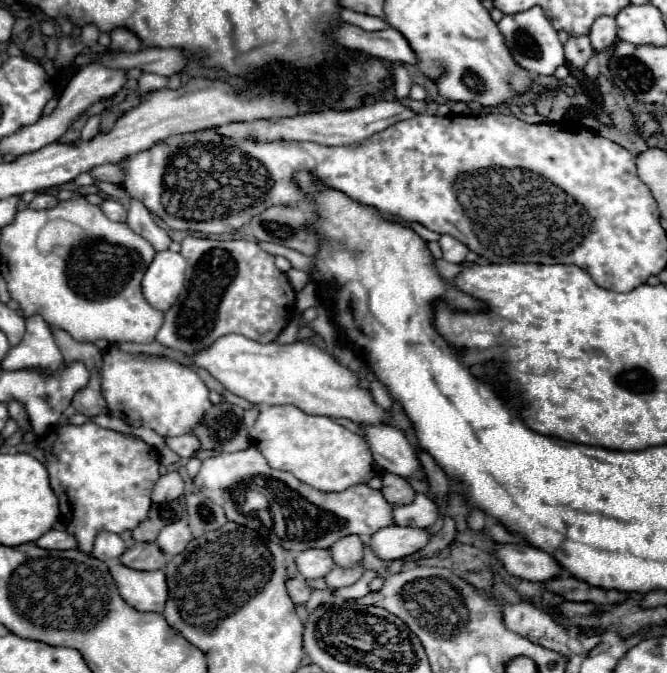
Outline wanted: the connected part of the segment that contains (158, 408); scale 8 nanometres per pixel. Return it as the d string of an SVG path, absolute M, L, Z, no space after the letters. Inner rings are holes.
M109 349L103 355L101 393L113 417L133 427L153 429L161 437L193 433L195 423L203 419L207 407L213 407L207 385L189 367L167 357L139 357L117 349Z

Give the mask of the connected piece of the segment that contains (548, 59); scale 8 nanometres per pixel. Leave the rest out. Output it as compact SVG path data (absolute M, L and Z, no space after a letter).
M533 7L523 13L517 13L517 15L505 15L499 21L499 29L507 41L507 47L511 49L511 55L527 71L531 71L535 75L553 75L553 71L559 65L565 65L563 45L559 43L557 31L553 29L551 21L545 17L541 7Z

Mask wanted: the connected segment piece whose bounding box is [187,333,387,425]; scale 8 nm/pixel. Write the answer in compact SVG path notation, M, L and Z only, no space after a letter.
M231 333L219 337L211 347L187 355L187 359L207 369L227 391L259 405L295 405L309 415L345 417L355 423L375 425L387 423L381 407L373 403L369 391L359 389L357 377L347 367L339 365L335 357L319 349L311 341L295 341L291 345L257 343L243 335Z

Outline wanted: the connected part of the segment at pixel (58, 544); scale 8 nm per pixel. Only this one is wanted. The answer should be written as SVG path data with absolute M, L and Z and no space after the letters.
M49 529L45 535L41 535L35 541L37 547L43 549L75 549L77 541L73 535L69 535L67 531L57 531L57 529Z

